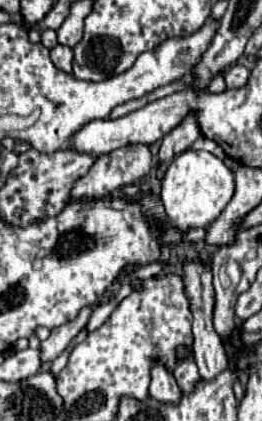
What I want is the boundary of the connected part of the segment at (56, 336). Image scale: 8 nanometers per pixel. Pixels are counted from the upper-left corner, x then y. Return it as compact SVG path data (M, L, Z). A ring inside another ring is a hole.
M85 306L85 308L77 314L77 318L75 318L73 322L63 324L61 328L53 328L53 330L51 330L51 336L41 342L41 360L43 360L43 362L55 360L55 358L71 344L71 340L87 326L93 310L95 310L95 306Z

